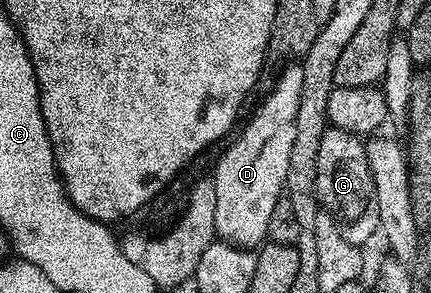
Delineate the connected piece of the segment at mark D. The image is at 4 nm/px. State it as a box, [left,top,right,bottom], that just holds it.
[210,63,302,250]

